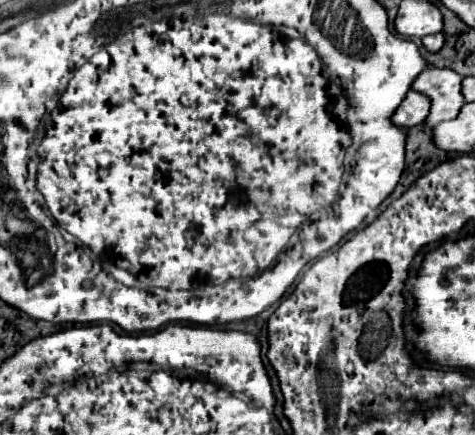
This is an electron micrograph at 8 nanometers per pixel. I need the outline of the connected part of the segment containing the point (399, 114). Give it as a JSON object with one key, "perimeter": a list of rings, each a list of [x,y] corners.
{"perimeter":[[[409,91],[407,97],[403,99],[403,103],[393,113],[393,123],[399,127],[405,127],[405,129],[411,129],[425,121],[425,117],[429,115],[429,109],[431,109],[429,97],[425,97],[423,93],[417,93],[417,91]]]}

